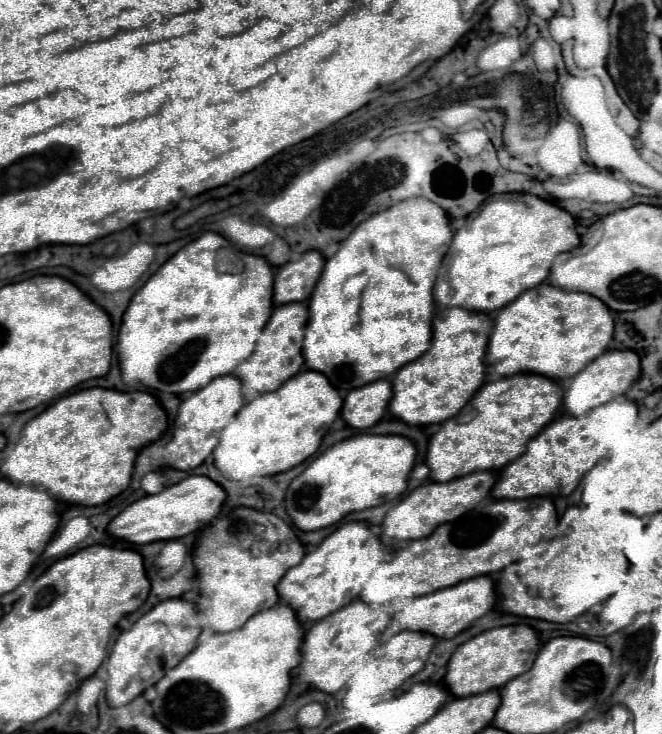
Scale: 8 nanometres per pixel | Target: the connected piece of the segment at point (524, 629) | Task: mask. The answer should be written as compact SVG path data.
M529 624L501 626L501 628L481 632L453 652L443 684L453 696L459 696L459 698L501 688L509 680L517 678L519 674L527 672L527 668L531 668L539 648L541 648L541 642L539 642L537 630L531 628Z

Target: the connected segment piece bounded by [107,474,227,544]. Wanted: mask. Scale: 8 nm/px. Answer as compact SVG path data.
M191 474L189 478L181 480L179 484L167 486L159 494L145 496L145 498L133 502L119 516L115 516L111 520L107 530L109 530L111 536L129 540L133 544L147 544L147 542L155 542L155 540L183 538L191 532L205 528L221 512L225 498L227 498L227 492L223 490L223 486L219 486L217 482L213 482L207 476Z

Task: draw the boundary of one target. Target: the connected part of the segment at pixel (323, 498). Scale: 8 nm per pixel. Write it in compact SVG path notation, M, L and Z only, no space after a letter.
M355 434L317 456L303 474L299 474L287 488L285 508L299 530L319 530L337 524L351 512L381 506L399 498L407 490L407 480L417 458L417 446L413 440L399 434Z

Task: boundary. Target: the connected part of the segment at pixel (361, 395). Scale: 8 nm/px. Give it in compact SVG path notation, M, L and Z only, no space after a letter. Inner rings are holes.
M377 380L355 388L347 394L341 416L351 428L371 428L387 412L387 400L391 400L391 382Z

